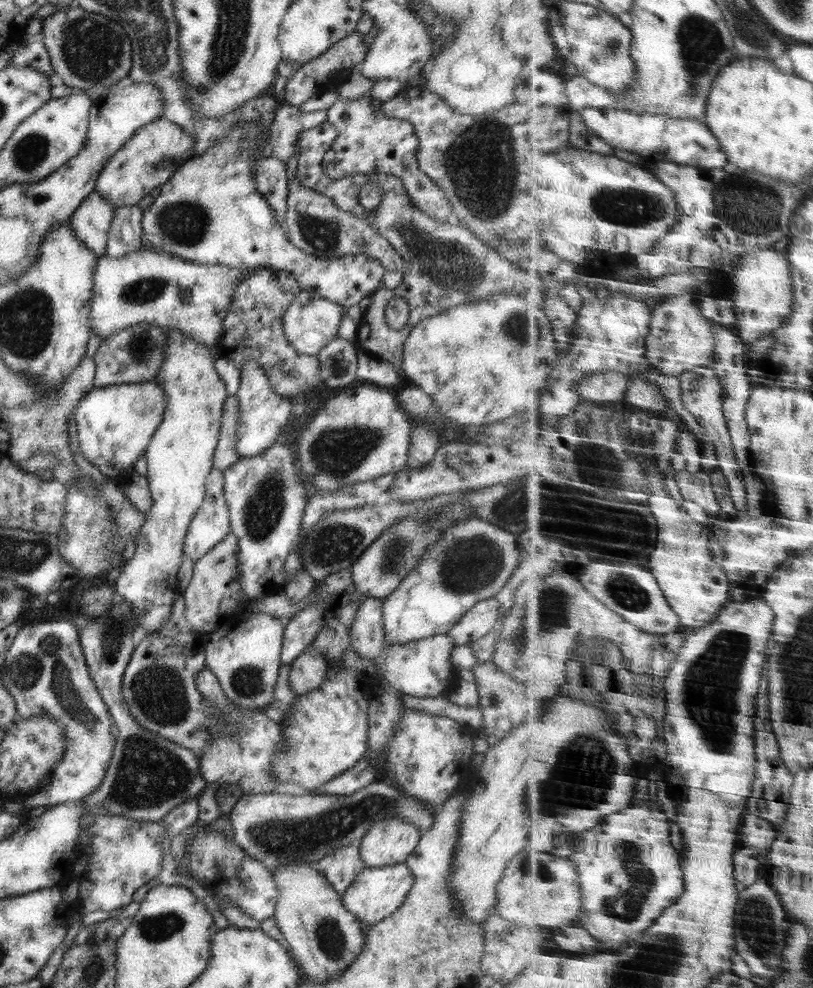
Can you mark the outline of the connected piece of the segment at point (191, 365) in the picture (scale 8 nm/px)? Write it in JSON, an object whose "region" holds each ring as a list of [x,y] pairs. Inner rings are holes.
{"region":[[[167,329],[165,359],[158,368],[154,381],[165,392],[166,408],[163,412],[163,421],[154,432],[145,455],[149,491],[153,500],[152,508],[145,513],[145,523],[141,534],[135,539],[127,562],[113,576],[114,591],[132,603],[132,616],[146,633],[157,633],[172,614],[173,604],[178,595],[183,595],[179,588],[178,571],[185,558],[184,539],[188,525],[196,511],[201,507],[205,497],[205,482],[209,472],[213,469],[213,454],[219,441],[221,418],[226,387],[214,369],[214,362],[221,356],[214,346],[198,344],[189,336],[176,329]]]}

